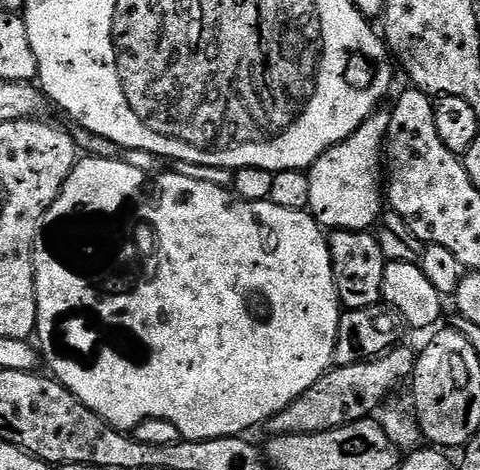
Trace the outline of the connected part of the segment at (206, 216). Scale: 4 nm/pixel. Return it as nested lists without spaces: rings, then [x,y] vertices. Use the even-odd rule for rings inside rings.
[[[78,158],[77,164],[73,167],[73,172],[69,174],[67,181],[63,185],[63,189],[59,193],[59,197],[47,209],[47,213],[41,222],[41,227],[37,230],[35,245],[33,246],[33,272],[35,273],[35,289],[37,290],[37,330],[35,332],[35,343],[39,348],[40,358],[43,360],[44,366],[45,363],[49,366],[47,371],[52,378],[62,383],[75,398],[83,401],[83,405],[87,405],[87,409],[91,409],[96,415],[103,417],[111,426],[116,427],[118,431],[129,433],[143,421],[162,419],[163,421],[171,421],[171,425],[175,425],[175,429],[179,429],[182,439],[207,441],[208,439],[232,439],[244,436],[246,433],[249,433],[245,431],[259,426],[260,423],[262,426],[275,413],[287,409],[291,405],[291,401],[295,401],[295,397],[307,393],[307,389],[311,389],[311,385],[315,385],[315,381],[323,378],[326,371],[334,366],[333,354],[335,353],[335,341],[339,333],[339,321],[343,314],[343,308],[341,298],[337,292],[337,282],[333,276],[331,253],[329,252],[329,241],[326,232],[308,210],[296,211],[295,209],[283,209],[283,205],[270,203],[268,198],[265,197],[260,199],[243,199],[240,195],[230,190],[228,186],[226,186],[227,188],[220,187],[219,184],[212,183],[209,179],[196,179],[193,175],[161,175],[162,173],[157,173],[150,177],[140,166],[134,165],[132,167],[129,163],[121,162],[120,158]],[[252,295],[262,295],[265,298],[265,303],[269,306],[269,316],[265,320],[256,319],[253,316],[253,311],[249,308],[249,298]]]

